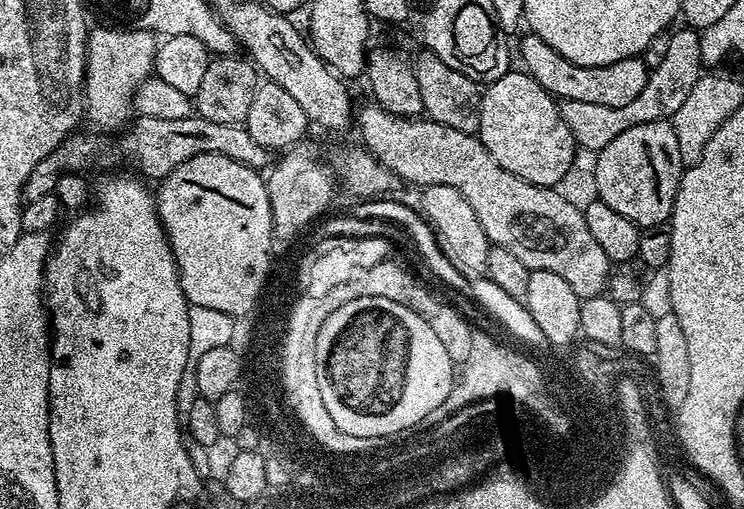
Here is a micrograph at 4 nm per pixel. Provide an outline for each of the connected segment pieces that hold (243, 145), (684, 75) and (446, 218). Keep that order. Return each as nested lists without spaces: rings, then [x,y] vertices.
[[[195,114],[184,118],[150,118],[149,116],[140,116],[135,122],[126,144],[129,152],[136,156],[143,152],[148,140],[148,174],[154,180],[163,179],[166,174],[166,163],[164,159],[168,156],[168,148],[164,145],[164,131],[169,128],[176,132],[180,128],[180,160],[189,160],[195,156],[204,158],[234,158],[234,162],[242,162],[246,166],[257,170],[264,170],[269,167],[270,156],[269,149],[258,146],[254,138],[250,138],[248,129],[239,124],[223,124],[222,122],[206,122],[206,118]]]
[[[687,26],[678,28],[670,35],[670,46],[667,47],[665,61],[649,71],[646,86],[642,86],[642,94],[638,94],[634,102],[628,103],[627,106],[611,108],[597,106],[594,102],[559,101],[562,122],[570,126],[570,134],[581,149],[597,153],[610,146],[610,142],[614,142],[618,134],[630,130],[630,126],[642,126],[642,122],[671,121],[672,115],[682,107],[682,102],[686,102],[690,90],[694,90],[702,75],[700,32]]]
[[[427,186],[421,192],[424,193],[420,196],[419,211],[432,228],[433,236],[447,261],[471,282],[485,279],[488,275],[486,254],[490,245],[486,230],[482,230],[482,222],[478,222],[470,202],[466,202],[466,198],[462,198],[454,186]]]

